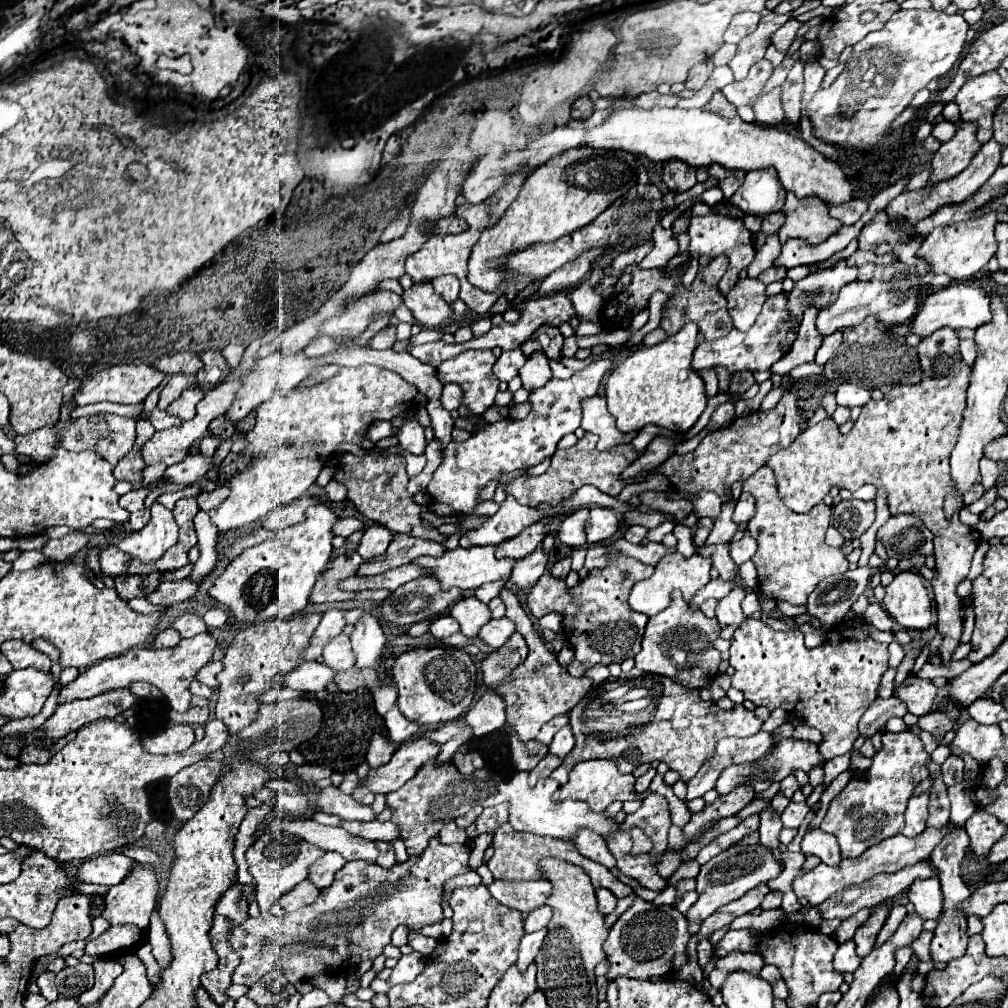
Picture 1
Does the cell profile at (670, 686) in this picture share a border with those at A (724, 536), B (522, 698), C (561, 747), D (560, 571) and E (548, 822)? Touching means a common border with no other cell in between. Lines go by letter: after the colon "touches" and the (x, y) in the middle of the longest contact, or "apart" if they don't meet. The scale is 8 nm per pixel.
A: apart
B: touches (581, 700)
C: touches (574, 740)
D: apart
E: touches (555, 780)

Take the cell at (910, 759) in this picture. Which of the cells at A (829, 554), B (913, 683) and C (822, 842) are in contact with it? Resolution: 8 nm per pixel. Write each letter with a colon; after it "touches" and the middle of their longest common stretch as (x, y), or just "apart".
A: apart
B: apart
C: touches (834, 838)

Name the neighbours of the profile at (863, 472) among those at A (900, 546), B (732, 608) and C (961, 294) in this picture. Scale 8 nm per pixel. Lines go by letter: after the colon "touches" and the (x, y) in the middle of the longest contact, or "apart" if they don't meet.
A: touches (923, 523)
B: apart
C: touches (937, 330)

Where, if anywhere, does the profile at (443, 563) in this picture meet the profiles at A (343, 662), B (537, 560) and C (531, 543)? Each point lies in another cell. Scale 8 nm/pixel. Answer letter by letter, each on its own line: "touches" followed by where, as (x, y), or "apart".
A: apart
B: touches (512, 567)
C: touches (502, 557)

